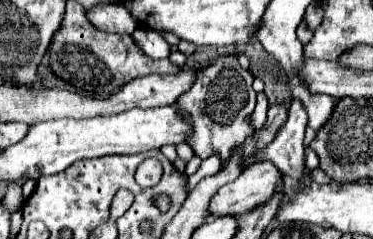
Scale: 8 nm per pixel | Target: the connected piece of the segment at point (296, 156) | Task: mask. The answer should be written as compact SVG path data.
M292 100L288 110L288 120L278 132L278 136L258 154L242 160L242 166L254 162L272 162L282 174L288 174L294 180L304 178L304 130L308 124L306 108L300 100Z

